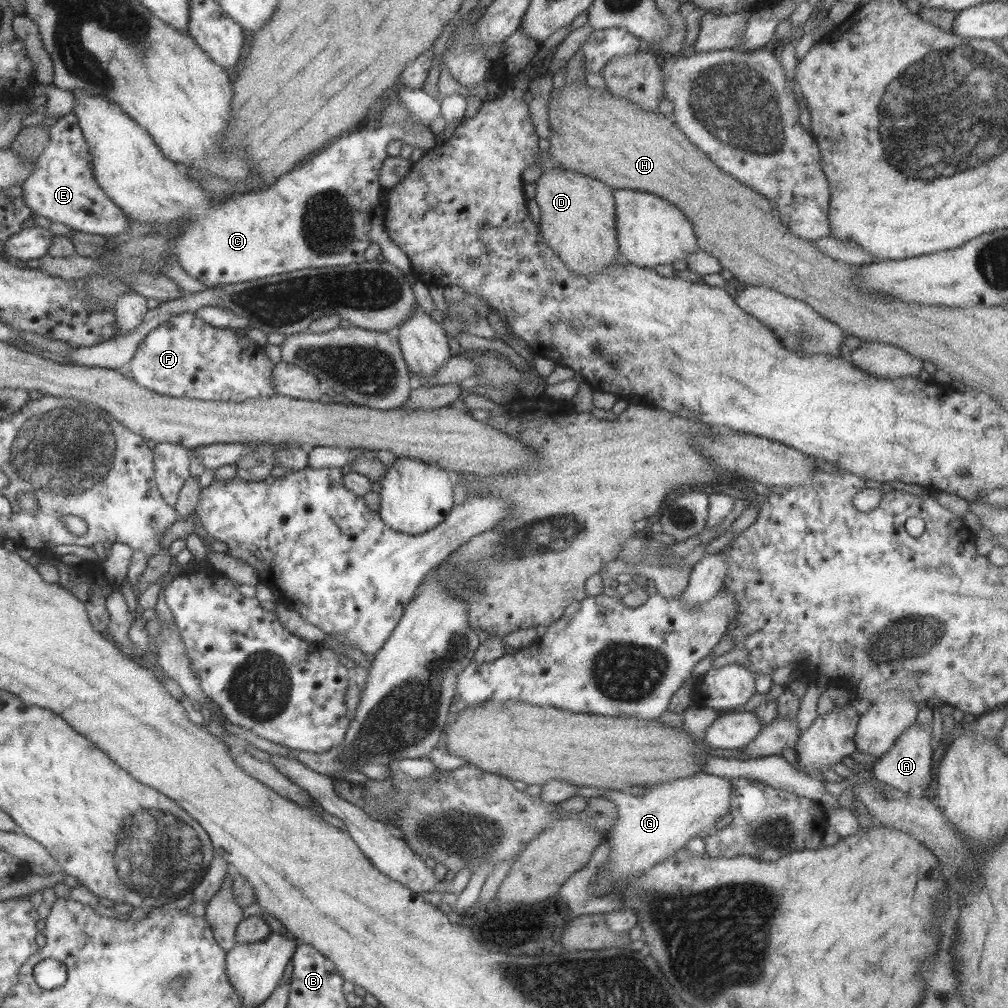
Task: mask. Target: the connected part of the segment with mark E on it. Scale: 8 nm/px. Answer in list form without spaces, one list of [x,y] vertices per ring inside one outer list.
[[[75,115],[56,120],[48,128],[49,141],[33,164],[33,172],[21,182],[21,199],[32,214],[44,216],[87,234],[117,236],[129,228],[128,216],[99,188],[89,167],[87,145]]]

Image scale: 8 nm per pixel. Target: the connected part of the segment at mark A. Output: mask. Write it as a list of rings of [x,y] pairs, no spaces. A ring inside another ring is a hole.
[[[913,723],[905,728],[889,750],[875,761],[870,773],[879,782],[888,784],[898,791],[916,795],[925,790],[931,780],[931,754],[931,726],[921,727],[919,723]]]

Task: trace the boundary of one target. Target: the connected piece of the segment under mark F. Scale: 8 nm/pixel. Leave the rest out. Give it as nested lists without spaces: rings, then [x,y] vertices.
[[[191,311],[171,316],[169,320],[157,325],[153,331],[144,336],[129,364],[131,378],[139,386],[152,390],[158,395],[233,402],[276,395],[269,377],[274,364],[263,353],[262,347],[246,341],[245,337],[238,336],[234,330],[210,327]]]

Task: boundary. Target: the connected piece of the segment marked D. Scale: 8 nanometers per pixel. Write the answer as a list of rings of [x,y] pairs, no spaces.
[[[553,168],[543,172],[537,180],[533,199],[539,207],[539,230],[543,240],[551,250],[554,250],[561,262],[571,268],[577,276],[595,276],[597,272],[618,264],[621,261],[617,247],[617,231],[615,231],[614,189],[606,184],[585,176],[581,172],[573,172],[565,168]]]

